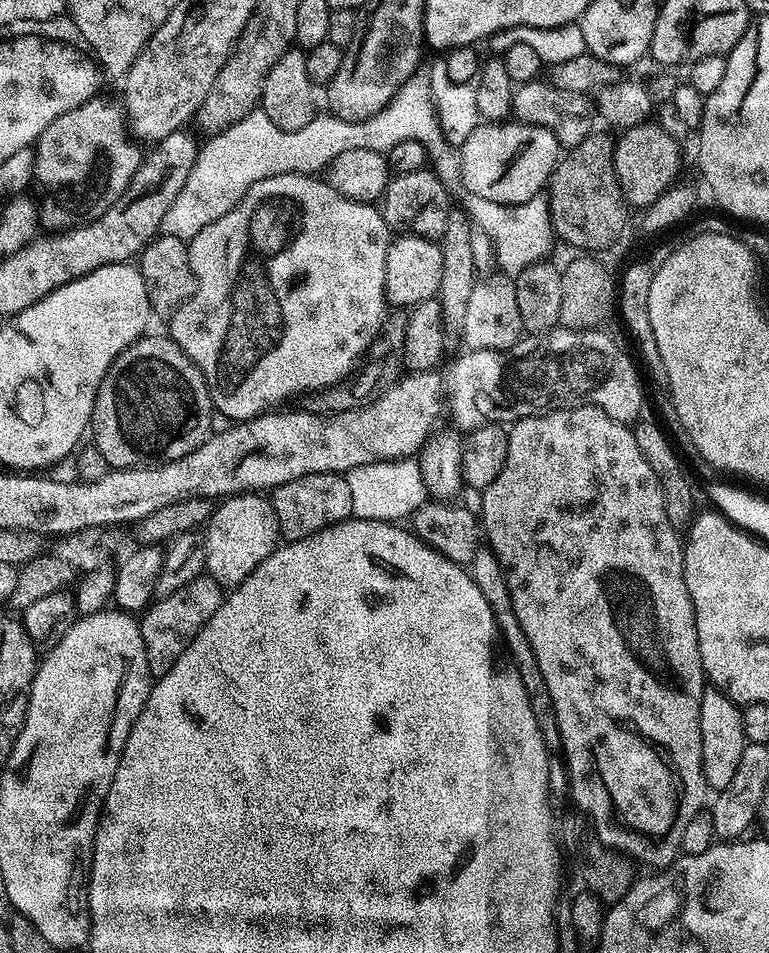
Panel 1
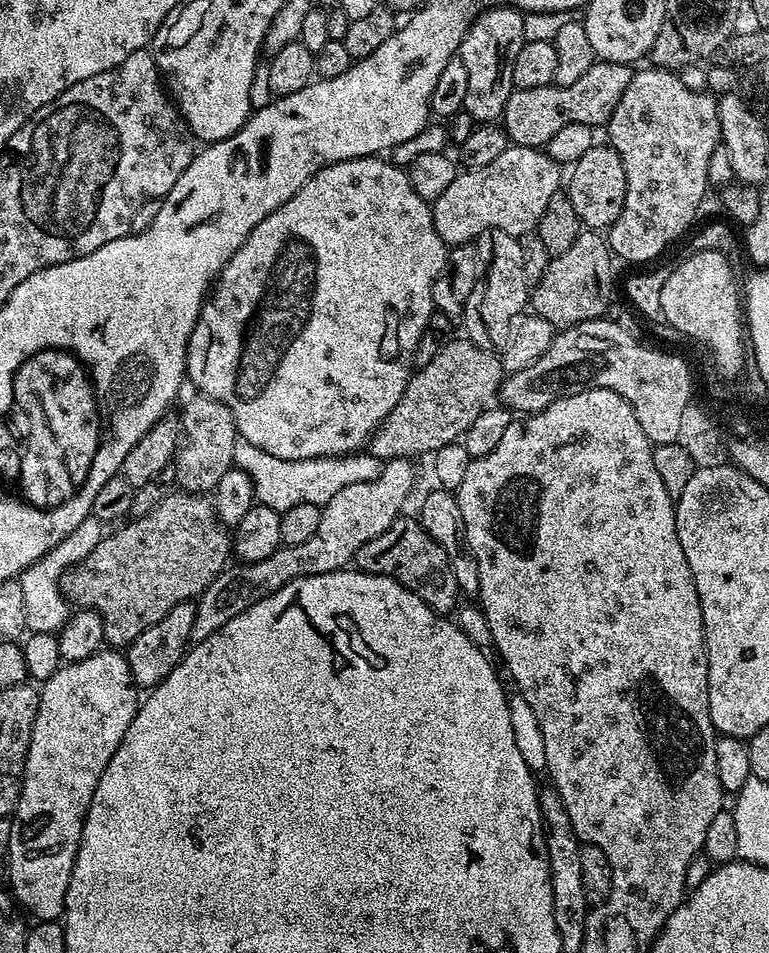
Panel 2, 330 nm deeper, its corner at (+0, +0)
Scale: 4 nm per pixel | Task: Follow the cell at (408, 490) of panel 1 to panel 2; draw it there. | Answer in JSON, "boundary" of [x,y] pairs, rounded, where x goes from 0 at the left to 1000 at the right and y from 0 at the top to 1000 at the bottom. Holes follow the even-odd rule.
{"boundary":[[[311,460],[304,464],[302,486],[328,503],[329,522],[362,538],[372,537],[390,528],[419,531],[429,527],[429,523],[440,518],[440,514],[460,506],[481,506],[492,502],[497,490],[497,485],[492,481],[477,476],[415,478],[407,483],[356,481],[356,476],[346,476],[346,472],[336,472],[336,468]]]}

